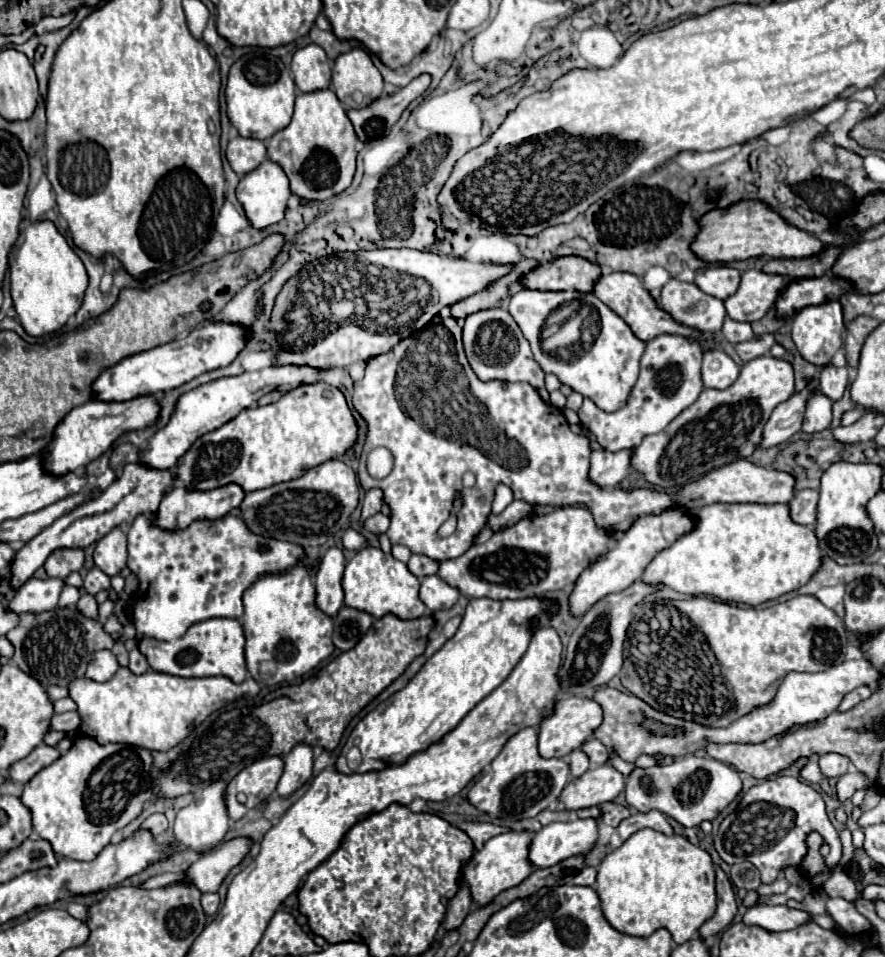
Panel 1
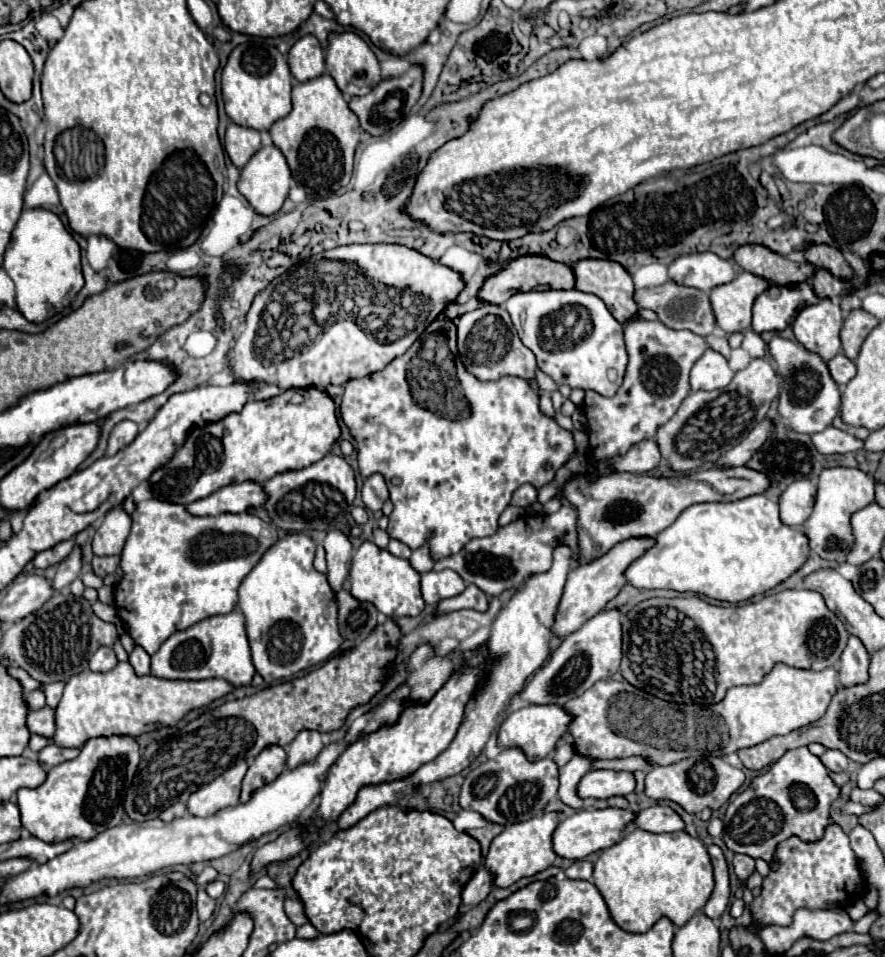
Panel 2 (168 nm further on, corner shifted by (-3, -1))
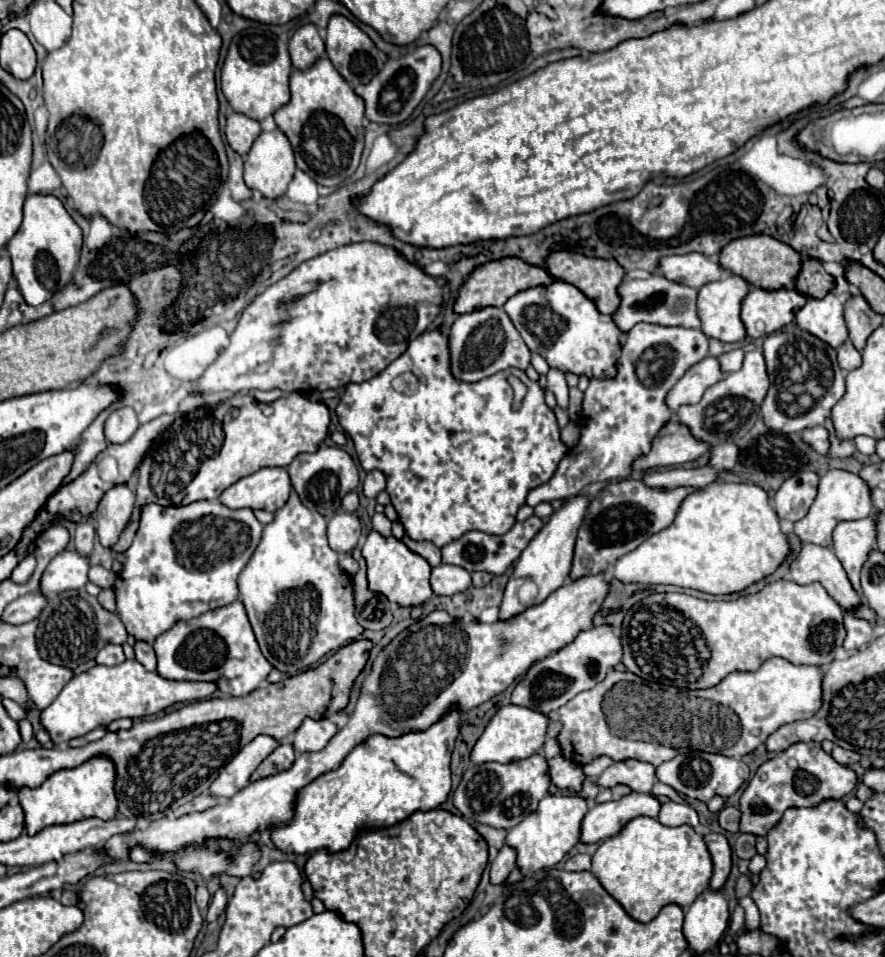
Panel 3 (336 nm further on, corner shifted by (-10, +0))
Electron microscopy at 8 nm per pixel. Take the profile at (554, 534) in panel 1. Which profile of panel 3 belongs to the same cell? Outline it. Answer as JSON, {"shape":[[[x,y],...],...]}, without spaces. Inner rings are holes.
{"shape":[[[529,517],[527,521],[517,521],[513,525],[511,531],[507,531],[505,535],[489,535],[483,531],[469,531],[465,535],[461,535],[459,539],[447,543],[441,547],[441,555],[443,555],[443,563],[451,563],[451,565],[459,565],[463,569],[467,569],[469,573],[473,571],[489,571],[491,575],[503,575],[513,563],[515,559],[521,555],[521,551],[527,547],[527,543],[537,535],[539,527],[543,527],[543,519],[539,517]]]}

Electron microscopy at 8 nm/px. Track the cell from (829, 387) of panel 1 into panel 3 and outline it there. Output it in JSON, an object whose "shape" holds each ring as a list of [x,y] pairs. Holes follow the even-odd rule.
{"shape":[[[849,339],[837,349],[837,355],[839,355],[841,369],[845,369],[845,371],[853,371],[861,363],[861,353],[853,347],[853,343]]]}

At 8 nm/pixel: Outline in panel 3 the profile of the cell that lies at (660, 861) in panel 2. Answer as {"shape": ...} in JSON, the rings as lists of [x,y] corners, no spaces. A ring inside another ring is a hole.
{"shape":[[[635,817],[629,823],[623,825],[623,829],[601,841],[597,851],[591,857],[591,873],[599,879],[599,883],[605,887],[605,891],[615,897],[623,909],[641,923],[651,921],[661,907],[669,903],[677,903],[681,907],[689,907],[697,895],[701,895],[709,887],[711,879],[711,855],[707,851],[707,845],[699,833],[691,825],[679,825],[679,827],[667,827],[651,817]]]}

